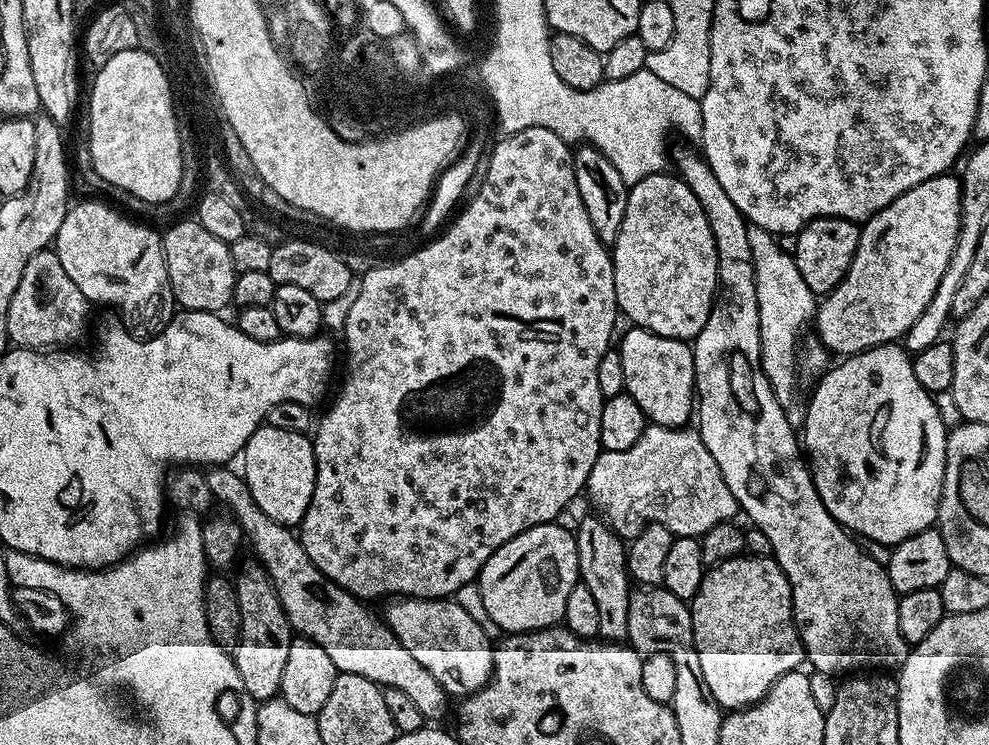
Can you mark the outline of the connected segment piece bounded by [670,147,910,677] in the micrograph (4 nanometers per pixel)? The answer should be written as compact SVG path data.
M673 147L670 164L675 175L686 182L694 198L698 198L710 222L710 234L714 234L718 258L716 299L712 302L710 318L706 318L706 326L702 326L691 345L696 375L694 396L698 401L698 431L702 442L706 450L710 450L714 462L718 462L718 470L722 470L722 478L726 478L726 486L730 486L730 494L734 494L739 511L745 512L755 528L770 538L772 556L790 582L792 613L800 641L804 643L807 663L812 663L815 671L830 677L835 677L836 672L851 673L860 669L895 669L903 664L910 651L910 645L898 630L898 593L892 589L885 565L870 558L870 554L866 554L863 547L832 517L830 510L826 510L802 455L797 429L786 422L786 414L782 406L778 406L778 398L774 398L774 390L760 365L758 290L754 278L754 254L750 250L750 225L738 206L730 202L718 178L714 178L708 161L697 149L695 152L692 148Z

